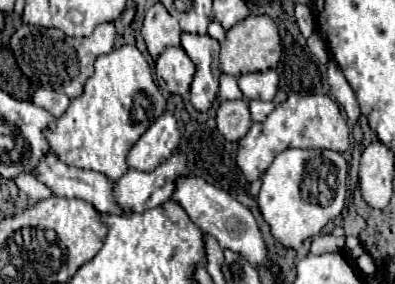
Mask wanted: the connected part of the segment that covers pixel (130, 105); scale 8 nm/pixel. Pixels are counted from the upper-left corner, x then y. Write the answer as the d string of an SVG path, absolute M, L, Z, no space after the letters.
M122 45L108 55L96 59L96 73L86 81L82 95L74 97L54 127L46 127L44 135L50 151L66 165L104 173L110 181L118 181L126 171L126 155L140 135L164 113L166 101L152 79L152 71L144 55L134 45Z

